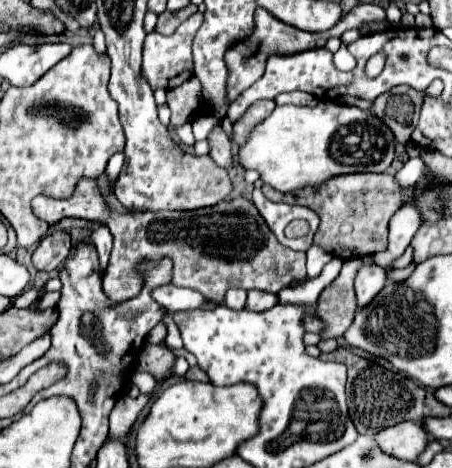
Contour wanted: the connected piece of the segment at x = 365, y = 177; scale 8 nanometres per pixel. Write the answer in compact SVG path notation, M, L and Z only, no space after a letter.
M338 174L320 186L306 186L294 192L278 192L268 184L262 186L268 200L300 204L320 216L320 228L314 234L314 244L332 256L352 260L364 254L376 254L388 246L388 220L404 204L404 192L390 174Z

